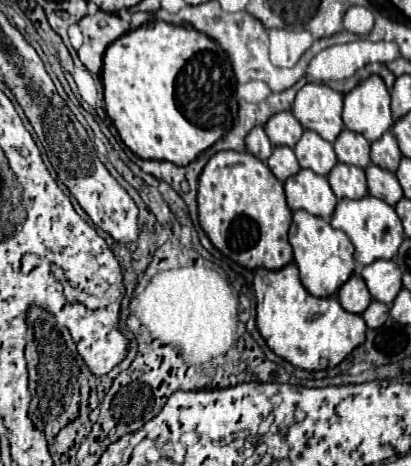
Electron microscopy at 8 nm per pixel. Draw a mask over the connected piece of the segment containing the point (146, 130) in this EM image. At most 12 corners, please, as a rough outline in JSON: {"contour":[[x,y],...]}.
{"contour":[[149,20],[105,50],[105,110],[189,164],[237,118],[215,40]]}

